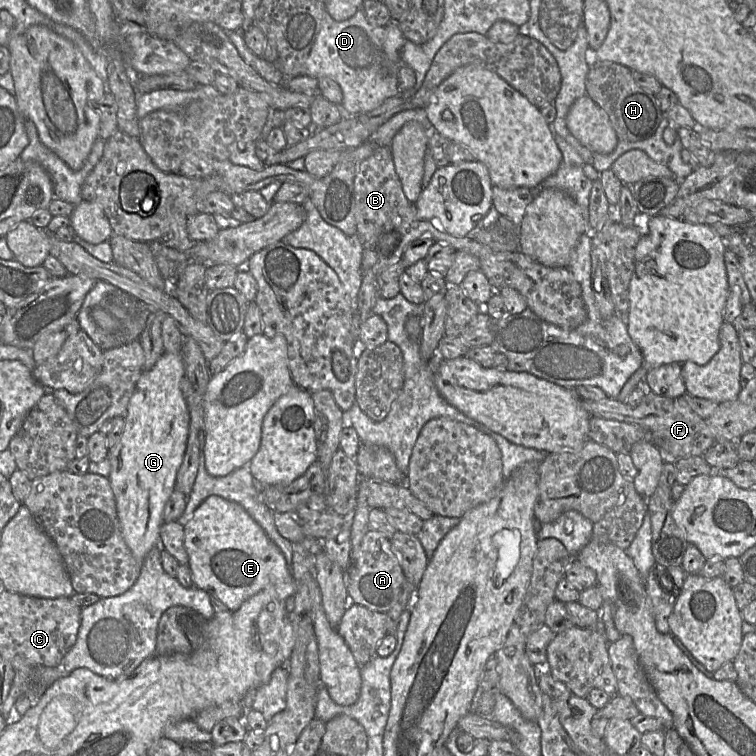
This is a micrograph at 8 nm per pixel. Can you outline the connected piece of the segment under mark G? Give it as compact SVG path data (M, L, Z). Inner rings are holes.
M164 352L152 369L143 371L126 410L126 423L118 443L108 450L111 464L108 476L123 539L137 561L144 561L150 550L160 543L164 507L175 489L178 470L186 450L190 412L180 383L185 376L182 354Z

